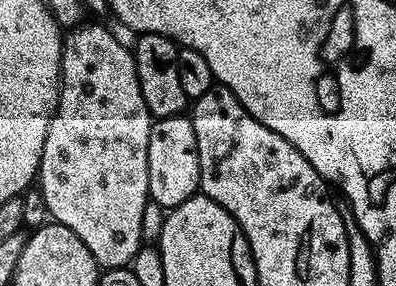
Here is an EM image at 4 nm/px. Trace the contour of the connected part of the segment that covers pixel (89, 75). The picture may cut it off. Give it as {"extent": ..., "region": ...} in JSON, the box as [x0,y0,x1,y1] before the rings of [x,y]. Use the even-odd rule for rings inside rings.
{"extent":[36,23,152,269],"region":[[[83,23],[81,26],[67,31],[62,41],[62,82],[58,94],[58,109],[54,111],[52,122],[48,126],[48,138],[44,138],[44,154],[40,158],[40,166],[36,177],[36,187],[43,192],[44,202],[47,203],[49,219],[55,224],[68,226],[84,246],[92,254],[92,258],[103,269],[125,268],[134,259],[144,241],[141,236],[141,218],[143,217],[145,204],[150,200],[148,190],[148,138],[150,137],[150,125],[152,117],[148,106],[144,106],[144,94],[140,94],[140,82],[136,74],[136,62],[134,53],[126,48],[106,28],[98,24]]]}

